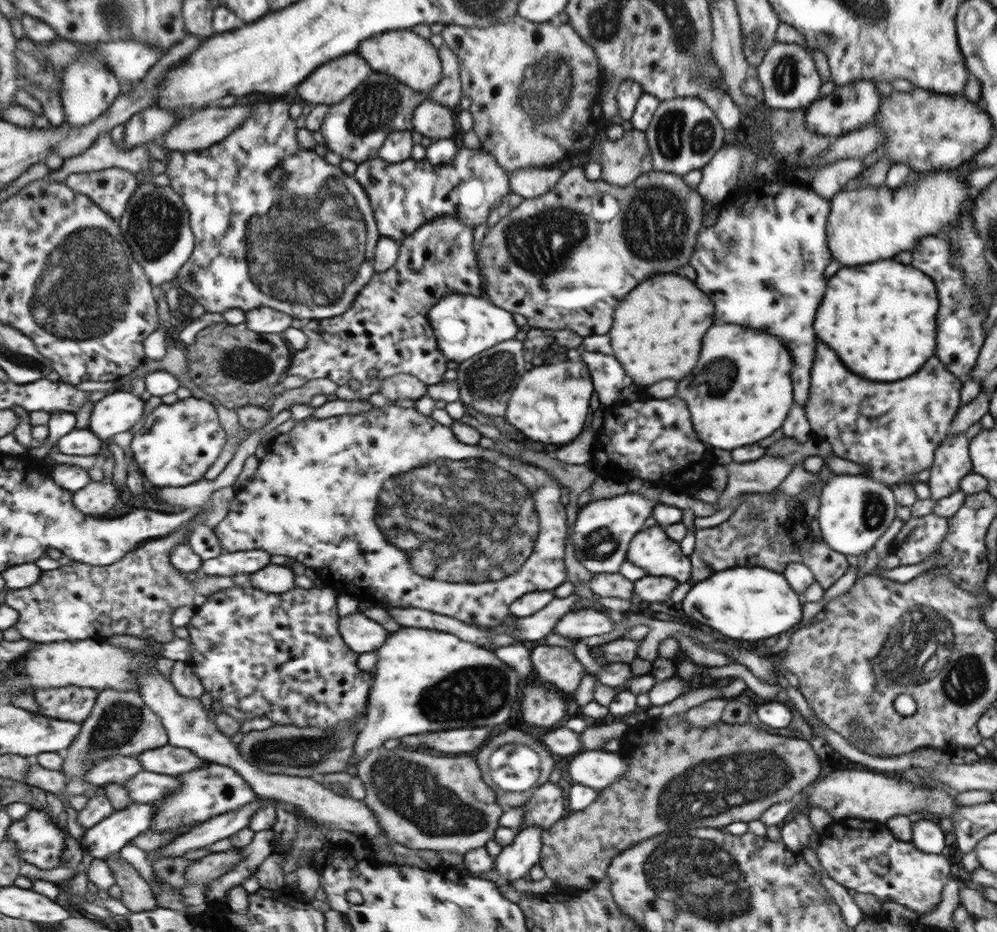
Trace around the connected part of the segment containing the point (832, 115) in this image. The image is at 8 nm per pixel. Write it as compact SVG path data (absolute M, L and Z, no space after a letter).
M850 81L847 85L836 87L830 94L820 98L820 101L805 111L806 127L808 130L815 131L816 134L837 138L858 127L871 124L874 115L878 114L878 110L880 110L881 98L882 95L876 90L874 82Z

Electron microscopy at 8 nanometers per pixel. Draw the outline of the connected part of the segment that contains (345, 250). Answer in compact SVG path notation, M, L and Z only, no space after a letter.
M280 101L270 102L270 104L252 105L250 119L238 130L235 130L227 140L211 146L211 148L188 152L166 148L169 163L167 164L165 174L171 180L170 186L183 196L188 208L191 210L191 223L193 224L197 240L195 253L191 260L184 265L178 281L180 286L209 312L223 313L231 308L241 308L242 310L249 311L269 306L287 312L298 319L323 321L326 318L339 317L341 314L348 312L348 309L351 309L354 302L356 302L361 288L369 284L372 275L375 273L373 262L380 234L378 231L378 220L373 215L368 195L364 192L355 176L345 173L341 165L330 164L326 157L322 157L314 150L303 146L299 139L300 128L297 120L294 120L292 114L290 114L290 106L288 102Z

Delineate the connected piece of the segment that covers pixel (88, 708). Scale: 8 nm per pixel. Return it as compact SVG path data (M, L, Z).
M83 686L39 688L39 712L60 720L86 722L99 704L101 692Z

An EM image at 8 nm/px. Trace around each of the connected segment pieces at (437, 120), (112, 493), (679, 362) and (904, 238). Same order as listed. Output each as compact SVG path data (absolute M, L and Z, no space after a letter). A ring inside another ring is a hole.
M428 100L415 112L415 130L433 141L450 139L456 132L454 118L448 107Z
M109 480L92 481L86 488L75 493L75 505L94 517L108 517L120 500L118 487Z
M664 274L650 278L640 286L640 290L632 290L628 298L616 308L610 337L614 358L622 364L626 374L634 384L652 386L660 380L682 380L688 376L700 354L700 342L706 330L712 326L714 306L708 296L704 296L694 282Z
M967 161L956 169L930 172L920 182L910 183L895 189L887 186L867 186L853 191L837 192L833 196L835 205L830 214L830 220L827 222L827 243L830 246L831 254L842 267L858 266L858 264L870 264L870 262L885 258L892 259L906 250L913 252L917 242L924 236L936 236L948 240L947 232L949 232L951 224L961 216L961 208L973 192L968 183L964 182L962 178L958 178L958 174L964 175L964 172L971 172L973 169L976 168L973 168L971 161Z

